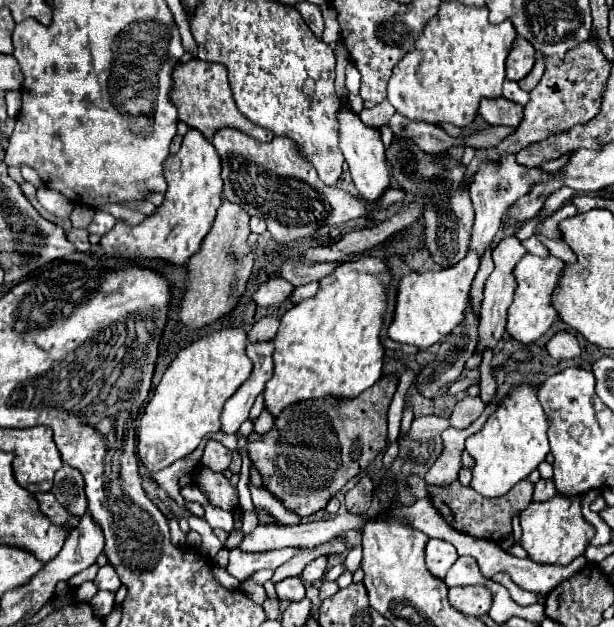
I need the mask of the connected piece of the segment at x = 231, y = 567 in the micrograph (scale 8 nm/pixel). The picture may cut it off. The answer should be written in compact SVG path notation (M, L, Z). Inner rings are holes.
M233 549L229 555L229 565L225 567L229 575L233 575L239 581L249 579L255 571L261 569L277 569L285 561L289 561L297 549L273 549L271 553L243 553L239 549Z

